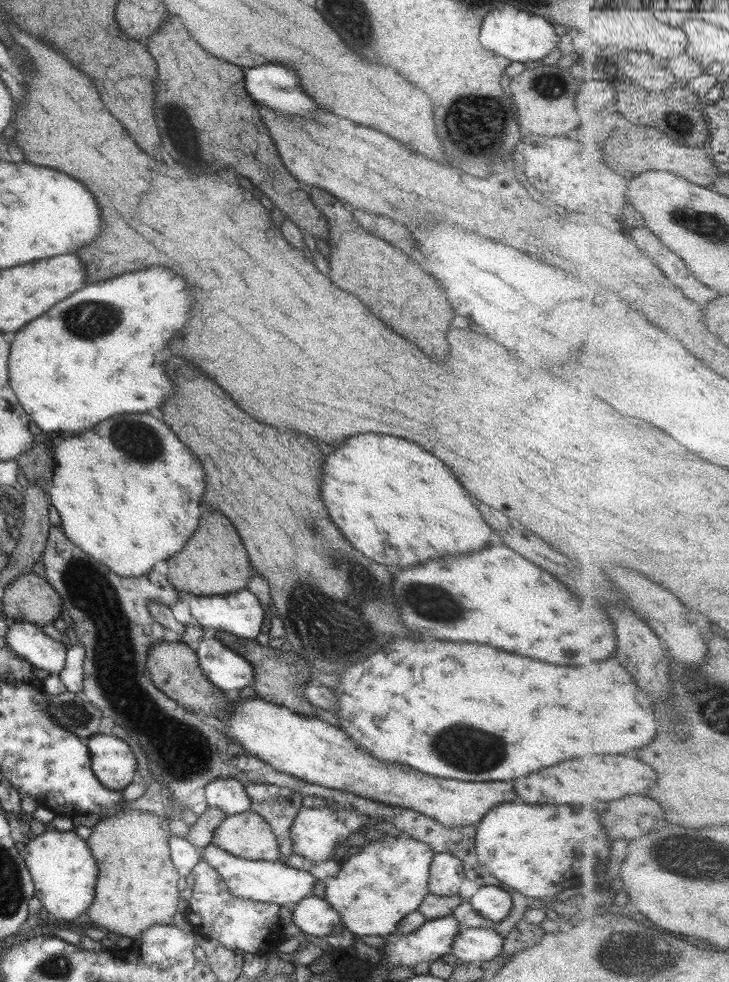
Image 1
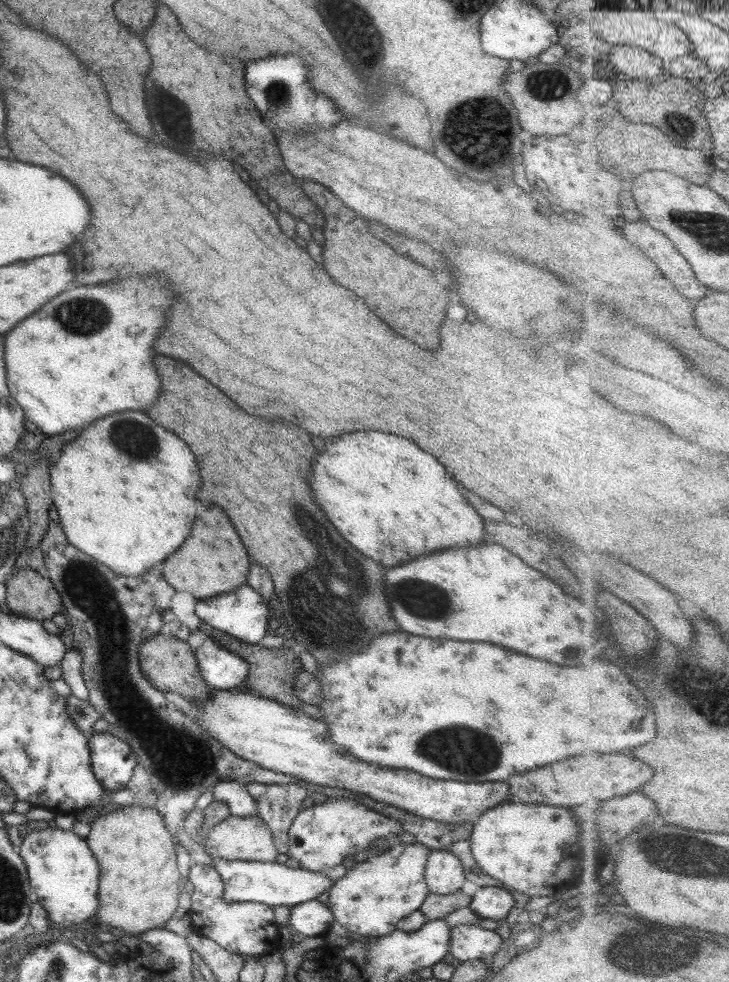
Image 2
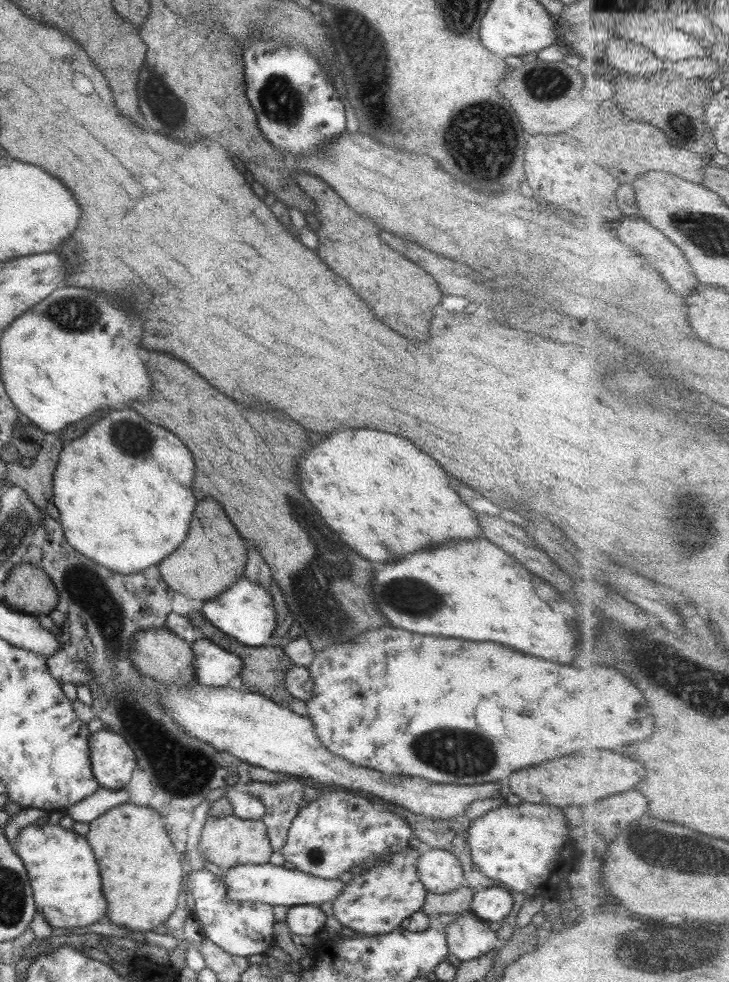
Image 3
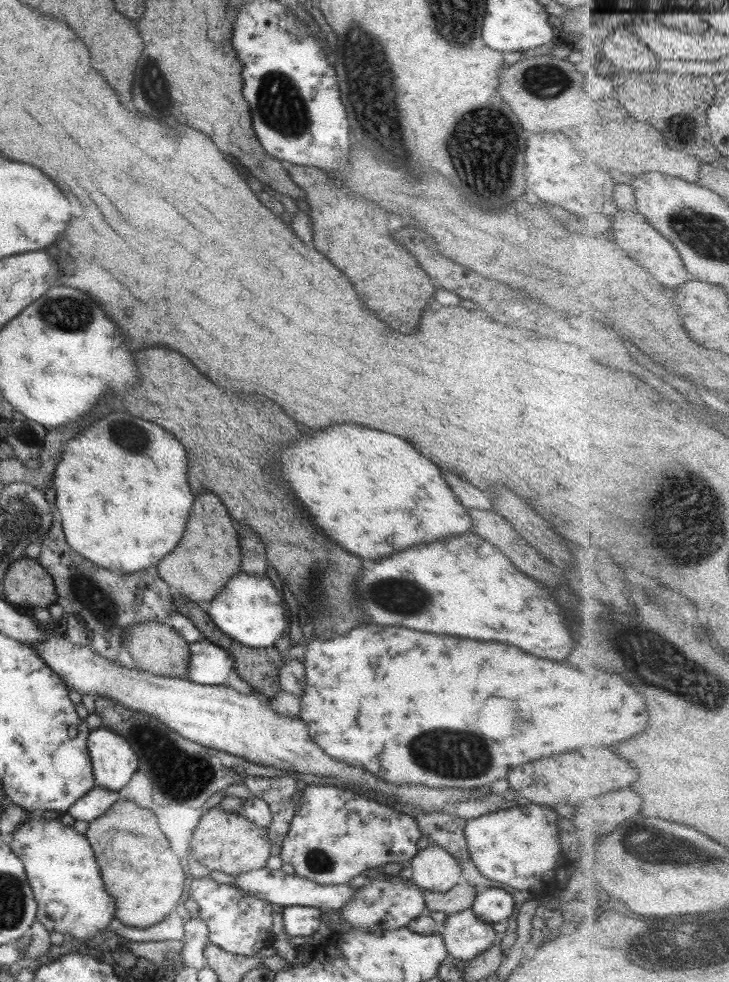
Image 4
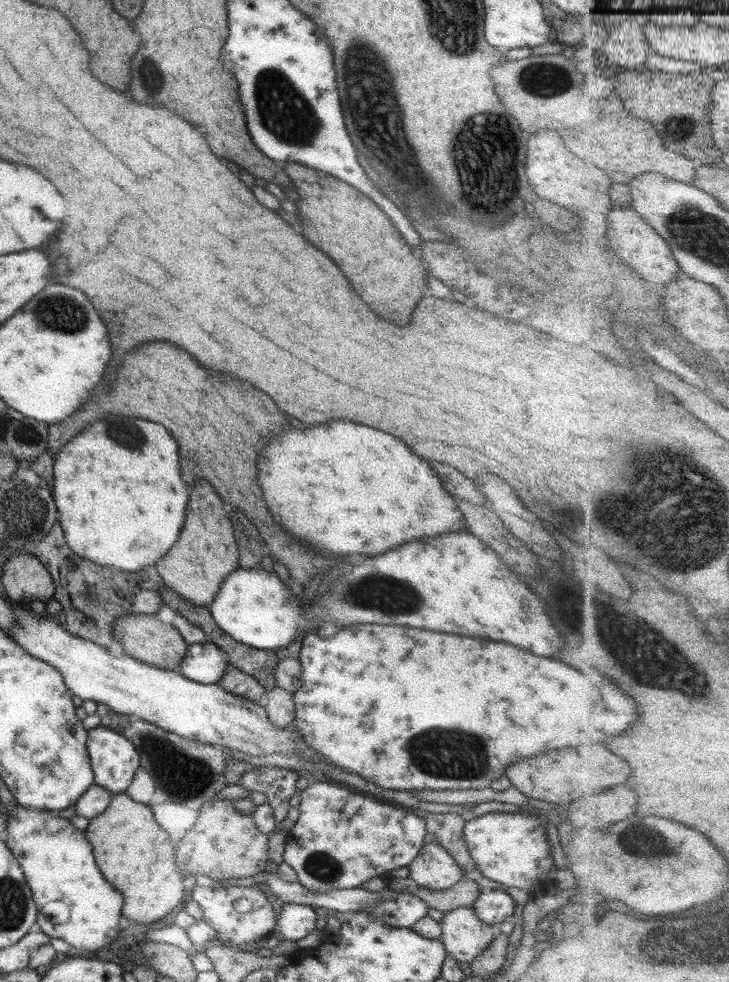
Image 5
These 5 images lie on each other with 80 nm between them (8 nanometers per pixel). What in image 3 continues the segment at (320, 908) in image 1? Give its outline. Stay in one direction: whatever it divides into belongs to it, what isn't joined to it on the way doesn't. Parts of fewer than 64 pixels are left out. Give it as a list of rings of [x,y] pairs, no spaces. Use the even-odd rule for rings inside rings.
[[[299,905],[289,907],[285,923],[291,934],[311,936],[323,928],[325,919],[325,914],[317,905]]]

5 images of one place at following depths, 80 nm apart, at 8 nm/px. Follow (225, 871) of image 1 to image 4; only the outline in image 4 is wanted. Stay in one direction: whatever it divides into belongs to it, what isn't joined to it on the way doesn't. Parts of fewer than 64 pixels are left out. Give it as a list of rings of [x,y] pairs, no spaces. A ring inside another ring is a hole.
[[[267,867],[237,873],[233,876],[232,886],[249,897],[266,900],[272,906],[308,906],[322,911],[325,909],[339,910],[355,890],[353,882],[345,882],[343,885],[335,884],[335,886],[319,886],[312,880],[295,874],[285,874],[280,869],[272,870]]]

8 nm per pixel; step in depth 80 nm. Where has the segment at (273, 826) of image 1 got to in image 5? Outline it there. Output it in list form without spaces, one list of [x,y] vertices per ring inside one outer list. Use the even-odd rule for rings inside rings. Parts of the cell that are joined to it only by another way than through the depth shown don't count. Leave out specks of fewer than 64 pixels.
[[[255,767],[251,769],[251,774],[246,773],[241,776],[241,786],[248,790],[254,790],[255,792],[261,792],[266,798],[266,803],[272,808],[272,815],[274,816],[274,830],[277,832],[283,832],[286,835],[286,831],[278,831],[281,822],[289,810],[289,804],[287,803],[289,797],[295,792],[295,782],[297,782],[298,776],[294,771],[289,771],[287,768],[279,767]]]

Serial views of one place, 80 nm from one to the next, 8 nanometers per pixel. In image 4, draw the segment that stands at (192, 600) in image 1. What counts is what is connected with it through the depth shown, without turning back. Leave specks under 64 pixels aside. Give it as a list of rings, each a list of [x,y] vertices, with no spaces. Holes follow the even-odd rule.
[[[237,574],[233,576],[225,583],[225,586],[221,586],[215,598],[205,606],[205,611],[221,633],[229,638],[235,638],[238,644],[251,646],[251,648],[273,647],[284,633],[283,628],[287,627],[281,599],[265,575]]]

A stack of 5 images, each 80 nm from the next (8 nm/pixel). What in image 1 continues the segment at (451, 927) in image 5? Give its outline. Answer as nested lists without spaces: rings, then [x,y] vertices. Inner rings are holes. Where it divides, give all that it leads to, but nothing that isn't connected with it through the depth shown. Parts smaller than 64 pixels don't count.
[[[461,926],[450,953],[458,962],[478,963],[491,960],[501,952],[502,938],[491,928]]]

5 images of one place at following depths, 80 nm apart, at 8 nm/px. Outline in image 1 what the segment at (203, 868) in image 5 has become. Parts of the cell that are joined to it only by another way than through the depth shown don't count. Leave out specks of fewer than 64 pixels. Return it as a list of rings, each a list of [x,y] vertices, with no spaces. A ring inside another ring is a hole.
[[[251,811],[226,815],[216,826],[210,842],[237,858],[277,862],[280,856],[268,822]]]

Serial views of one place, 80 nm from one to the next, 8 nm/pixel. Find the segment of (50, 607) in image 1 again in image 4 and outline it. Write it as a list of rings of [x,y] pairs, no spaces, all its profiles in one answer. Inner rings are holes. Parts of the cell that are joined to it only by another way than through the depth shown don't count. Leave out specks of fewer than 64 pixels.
[[[30,552],[8,566],[2,584],[4,600],[24,613],[56,604],[52,578]]]

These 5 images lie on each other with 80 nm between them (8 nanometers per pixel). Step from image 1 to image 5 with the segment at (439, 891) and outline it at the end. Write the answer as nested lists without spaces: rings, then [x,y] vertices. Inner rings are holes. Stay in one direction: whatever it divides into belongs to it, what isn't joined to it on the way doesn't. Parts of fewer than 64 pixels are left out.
[[[435,842],[423,845],[407,867],[408,877],[417,886],[435,891],[454,886],[464,878],[451,855]]]

